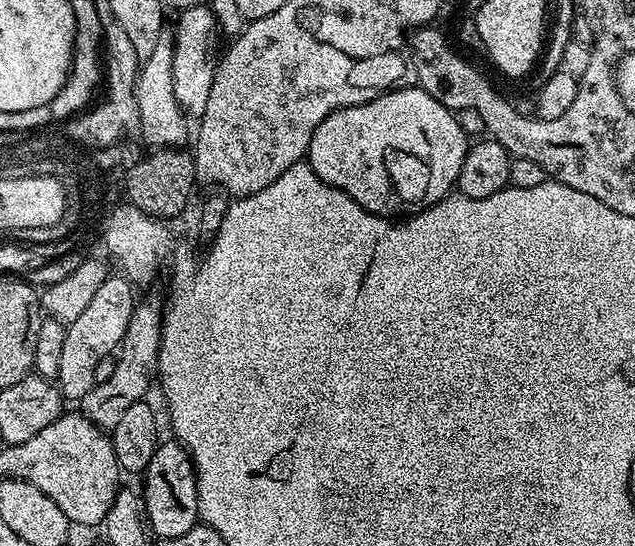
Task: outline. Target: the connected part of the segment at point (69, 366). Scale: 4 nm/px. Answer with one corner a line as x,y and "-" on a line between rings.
124,274
116,275
106,275
105,281
91,297
90,304
83,309
83,314
79,314
79,318
65,329
63,354
59,358
59,374
55,383
66,401
80,402
91,391
97,383
95,366
99,366
103,358
113,356
121,346
123,334
127,334
127,322
131,322
135,303
135,288

